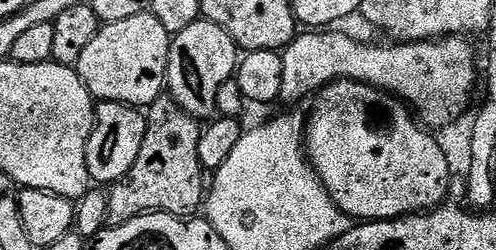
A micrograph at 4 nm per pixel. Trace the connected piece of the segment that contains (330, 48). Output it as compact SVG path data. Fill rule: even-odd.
M304 31L284 46L281 102L311 98L332 81L361 81L399 97L415 110L429 130L444 129L463 115L468 96L476 85L476 53L467 36L388 43L390 45L359 45L344 33L332 32L336 31Z

